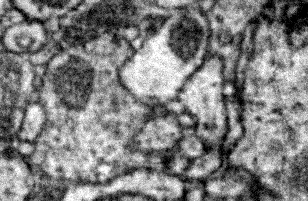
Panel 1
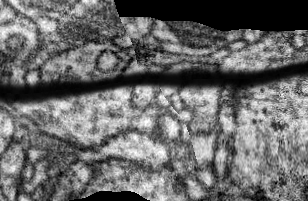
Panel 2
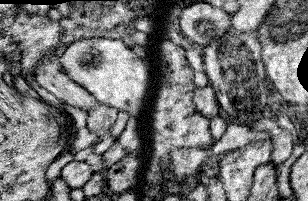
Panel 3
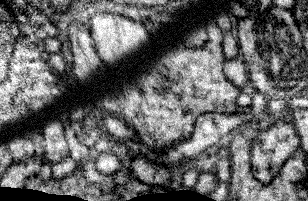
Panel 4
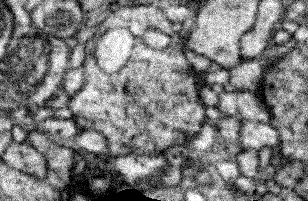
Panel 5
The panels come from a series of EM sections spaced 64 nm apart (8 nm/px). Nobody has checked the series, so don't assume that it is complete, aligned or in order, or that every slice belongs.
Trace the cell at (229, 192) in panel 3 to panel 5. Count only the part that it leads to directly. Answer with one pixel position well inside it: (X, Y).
(19, 157)

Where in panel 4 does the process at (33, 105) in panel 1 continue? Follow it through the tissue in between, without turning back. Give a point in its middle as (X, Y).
(236, 72)

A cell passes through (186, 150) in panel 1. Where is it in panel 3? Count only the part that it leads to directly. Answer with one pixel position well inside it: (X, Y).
(75, 174)

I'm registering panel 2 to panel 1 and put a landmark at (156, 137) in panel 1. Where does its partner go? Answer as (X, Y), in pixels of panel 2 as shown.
(142, 100)

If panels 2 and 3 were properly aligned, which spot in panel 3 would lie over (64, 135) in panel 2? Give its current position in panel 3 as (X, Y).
(169, 173)

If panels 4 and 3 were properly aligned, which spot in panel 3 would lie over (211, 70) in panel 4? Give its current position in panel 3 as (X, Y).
(179, 98)

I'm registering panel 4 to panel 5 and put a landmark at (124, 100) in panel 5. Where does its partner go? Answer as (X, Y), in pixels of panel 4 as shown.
(178, 76)

